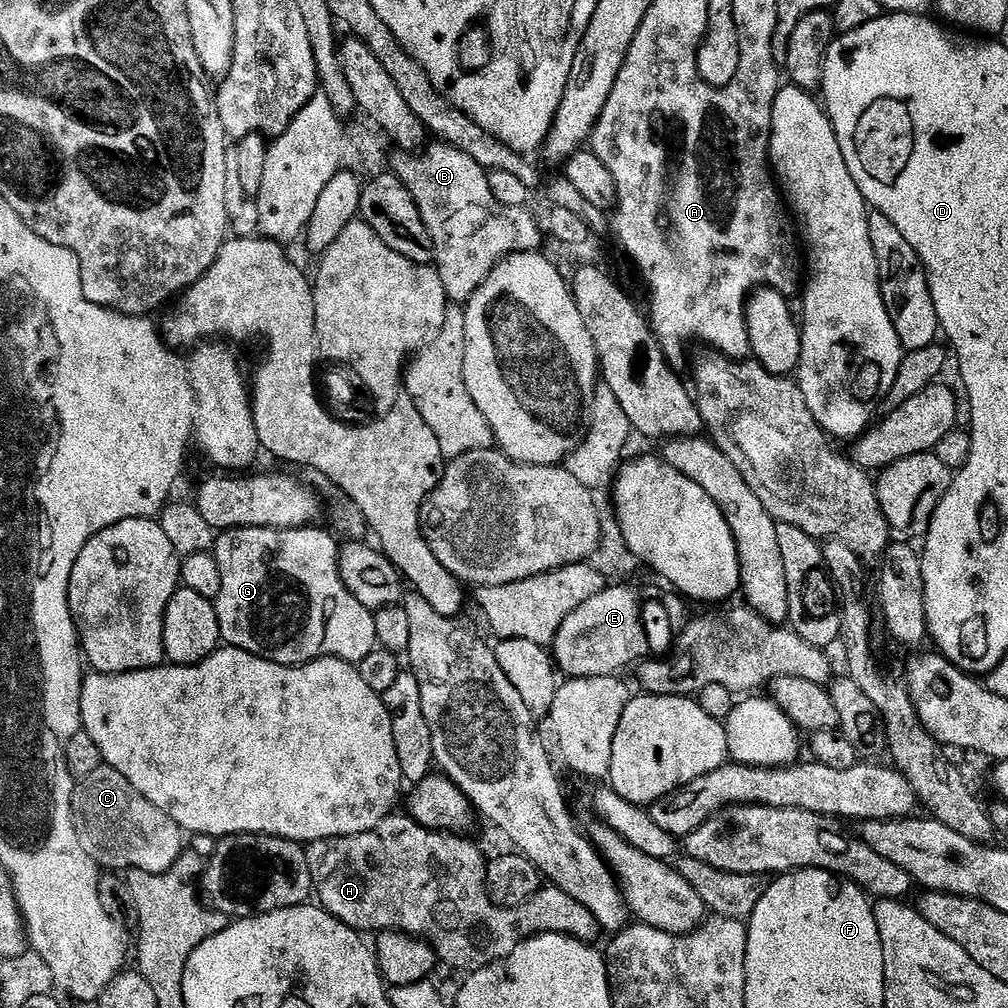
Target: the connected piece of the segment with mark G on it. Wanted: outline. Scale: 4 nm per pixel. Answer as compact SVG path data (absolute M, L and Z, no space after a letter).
M320 526L307 528L230 528L221 531L216 537L214 555L218 562L218 570L222 570L222 590L214 601L217 612L218 626L220 627L221 641L227 647L246 650L250 654L260 656L275 664L308 664L311 660L321 660L324 656L333 656L339 660L346 660L350 664L359 665L366 654L376 651L376 631L374 630L373 609L362 606L340 577L340 548L336 540L328 532L323 532Z

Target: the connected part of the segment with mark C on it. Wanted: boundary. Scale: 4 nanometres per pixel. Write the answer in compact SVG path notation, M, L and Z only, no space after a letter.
M101 766L94 774L86 774L72 789L72 817L78 830L78 838L82 842L82 850L90 854L90 858L104 870L146 870L150 874L162 874L178 862L178 858L186 851L186 833L175 824L169 816L162 814L150 798L142 798L118 770Z

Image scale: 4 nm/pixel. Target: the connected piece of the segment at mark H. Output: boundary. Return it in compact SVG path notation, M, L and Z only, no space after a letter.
M393 814L377 828L353 836L335 836L314 840L307 845L308 865L312 875L315 899L329 916L337 916L342 923L359 929L361 933L405 932L428 941L441 965L461 968L471 974L480 968L506 958L524 940L547 932L561 932L576 940L596 942L602 936L598 918L570 894L555 886L541 887L540 893L528 904L517 908L503 908L488 896L486 870L488 860L472 840L458 836L455 831L436 831L424 828L408 814Z

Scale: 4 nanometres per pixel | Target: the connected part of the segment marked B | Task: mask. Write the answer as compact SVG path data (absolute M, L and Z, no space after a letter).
M443 142L429 143L419 154L401 150L396 154L390 160L391 171L404 183L406 190L410 190L422 214L422 222L426 222L426 230L430 230L430 238L434 238L434 267L449 301L468 301L478 286L482 286L482 282L486 282L491 272L508 256L519 252L535 252L541 247L540 224L531 216L531 211L528 208L502 206L502 202L490 194L488 173L478 166L478 162L474 162L474 158L470 158L470 154L462 154L462 150Z

